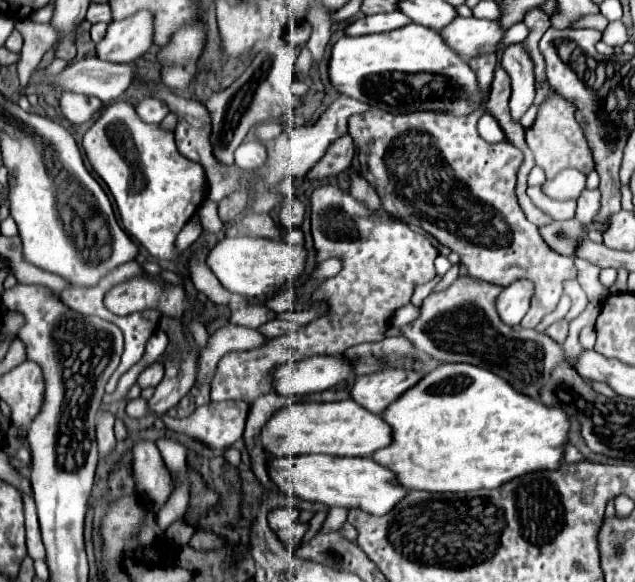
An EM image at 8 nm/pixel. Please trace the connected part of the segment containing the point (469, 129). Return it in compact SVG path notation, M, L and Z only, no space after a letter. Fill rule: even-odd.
M479 54L471 58L469 68L477 76L477 86L481 92L479 106L469 116L453 116L451 112L439 110L415 110L405 114L391 114L385 110L371 110L359 116L351 116L349 134L357 148L357 158L361 164L361 174L373 184L381 198L381 206L395 218L419 226L429 232L443 246L451 248L461 256L461 264L473 278L497 284L497 282L515 282L515 280L531 280L535 284L535 294L531 300L531 308L521 320L523 328L535 328L539 320L553 312L563 296L563 282L577 278L577 268L573 258L559 256L551 252L539 230L533 222L527 220L515 196L515 180L517 172L523 164L523 152L515 148L511 142L485 142L477 132L477 122L485 114L487 98L491 90L493 70L497 66L495 54Z

